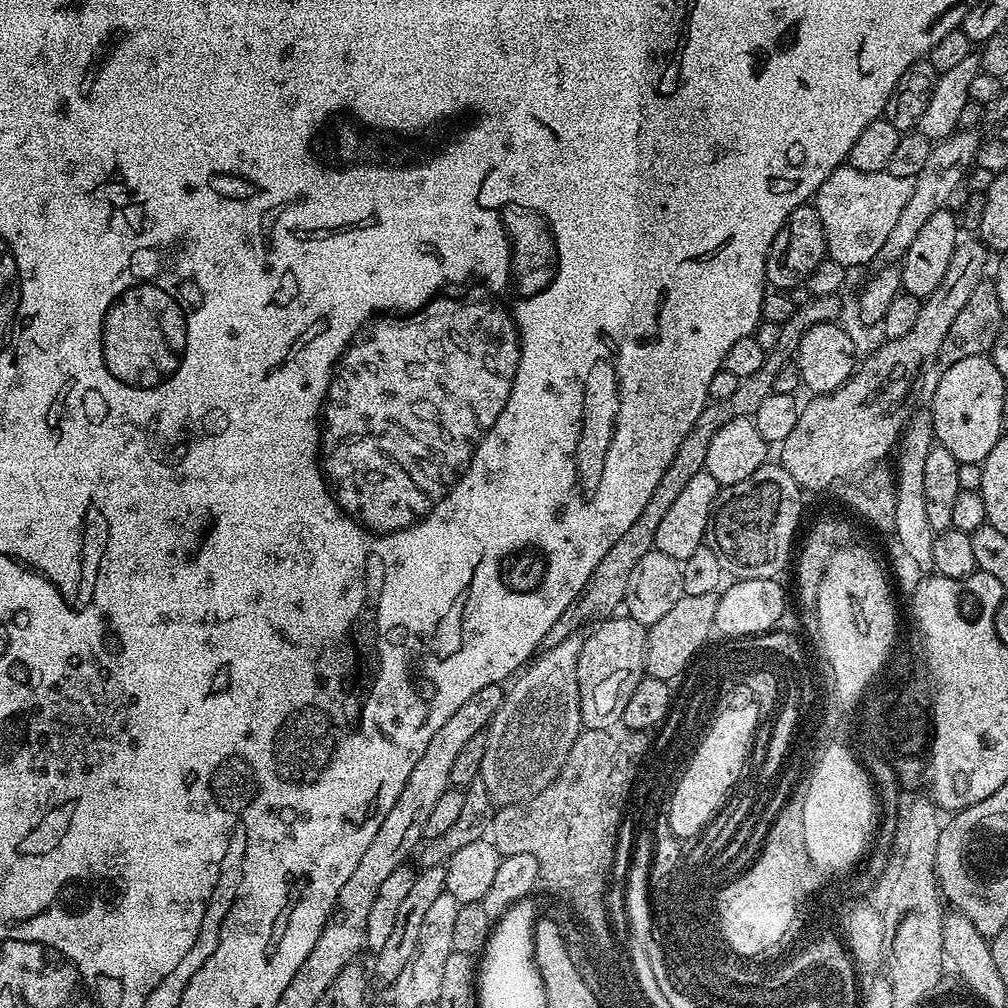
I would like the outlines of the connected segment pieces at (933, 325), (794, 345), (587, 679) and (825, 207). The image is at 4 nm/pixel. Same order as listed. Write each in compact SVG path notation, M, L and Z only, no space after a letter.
M961 239L957 243L954 254L950 254L950 266L946 266L946 278L942 278L934 294L923 297L918 310L918 322L914 322L913 329L907 334L902 334L902 338L885 339L884 345L873 356L868 356L865 360L863 357L862 363L841 388L833 392L813 395L812 401L801 407L800 417L794 425L794 430L790 430L789 436L778 445L780 452L778 463L790 474L790 478L794 478L794 482L798 482L802 490L807 490L809 493L820 492L823 488L846 479L847 476L856 476L864 471L867 473L872 468L871 464L878 463L891 448L893 451L897 447L910 416L909 409L904 409L904 403L911 398L916 383L924 376L924 371L932 363L935 365L939 361L942 342L946 334L950 334L950 326L954 326L954 318L958 318L958 313L962 310L962 306L966 306L970 294L974 294L976 287L986 278L987 272L984 271L988 268L988 259L990 253L983 240Z
M839 295L820 296L807 299L806 304L801 303L791 318L781 325L779 340L775 348L765 355L762 369L758 370L757 374L743 377L737 390L728 400L709 403L702 410L698 422L694 422L694 426L691 427L690 434L686 434L686 438L682 438L682 446L678 446L678 454L674 454L672 464L666 466L666 470L662 474L662 482L658 482L658 486L654 486L654 494L650 494L650 502L646 502L646 510L642 510L642 514L638 514L638 519L634 521L634 526L630 526L630 530L626 530L626 534L622 534L622 538L618 538L618 542L614 542L614 546L610 546L606 558L602 558L602 562L598 562L594 574L590 574L590 578L581 590L575 604L568 609L566 618L558 621L546 634L545 645L557 644L573 635L577 631L576 624L582 623L583 620L588 620L591 616L600 618L605 614L615 613L621 607L630 570L634 570L634 566L638 564L638 558L642 558L642 554L653 551L658 522L662 522L662 514L666 514L666 510L670 510L670 502L674 502L674 498L678 498L682 486L686 486L686 482L690 482L690 478L694 478L694 474L704 471L704 459L712 435L722 425L734 418L755 415L757 406L761 405L762 400L773 391L773 384L785 365L795 357L800 348L802 335L806 330L813 324L833 323L840 318L838 317L842 312L840 299Z
M616 614L601 619L597 624L600 625L589 636L583 637L584 645L576 663L580 718L590 728L603 728L617 715L622 701L629 692L636 689L645 675L644 664L646 665L645 625L639 624L627 614Z
M847 166L834 170L834 174L822 182L814 197L814 207L818 218L822 218L826 234L827 255L849 270L855 270L859 264L871 265L886 238L890 238L890 230L894 230L912 194L912 178L894 177L887 170L867 172Z

